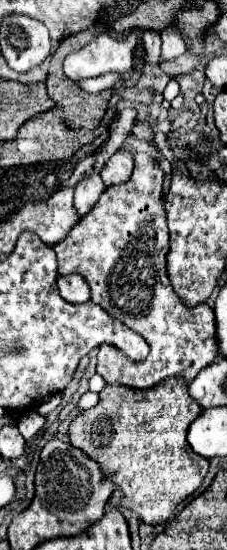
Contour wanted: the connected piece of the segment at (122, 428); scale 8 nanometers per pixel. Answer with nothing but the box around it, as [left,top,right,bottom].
[69,378,203,524]

